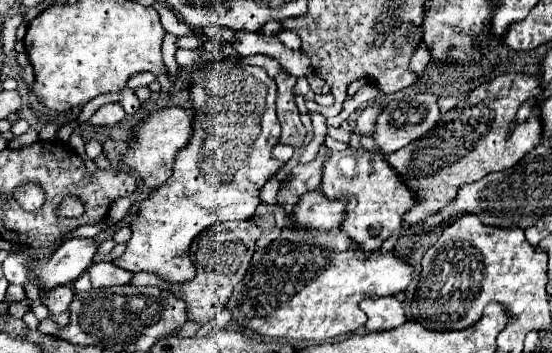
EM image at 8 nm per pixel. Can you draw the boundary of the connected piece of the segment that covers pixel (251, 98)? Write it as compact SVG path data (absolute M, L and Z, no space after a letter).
M212 59L208 61L202 69L194 71L192 73L192 93L190 93L190 103L194 105L194 135L192 135L192 141L188 143L186 149L182 149L178 155L176 155L176 161L174 161L174 175L164 183L160 185L160 189L150 195L148 199L144 199L140 203L140 213L138 217L132 221L130 229L132 229L132 237L128 239L128 249L124 251L122 257L114 259L112 263L116 267L122 267L122 269L128 269L132 273L138 273L138 271L152 271L152 273L158 273L160 277L172 281L172 283L186 283L194 277L194 265L190 261L190 255L188 255L188 249L190 249L190 243L192 239L206 227L218 223L218 221L228 221L228 219L248 219L256 213L256 207L260 205L260 189L262 185L274 175L280 171L282 163L278 163L276 159L272 159L270 155L270 149L278 143L278 137L280 137L280 123L278 123L278 117L276 117L276 111L274 111L274 103L276 103L276 97L278 97L278 91L276 91L276 83L274 79L262 69L262 67L252 67L252 65L246 65L242 67L240 63L232 63L232 61L224 61L224 59Z

